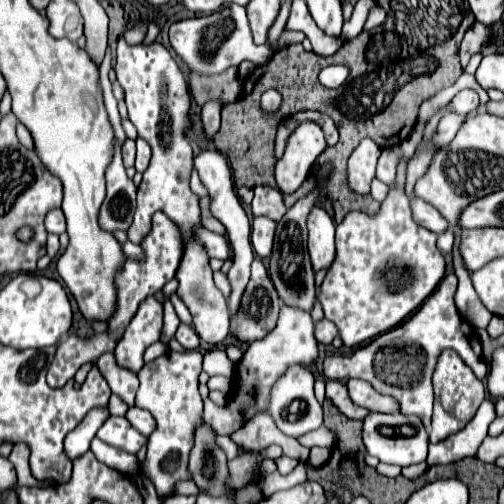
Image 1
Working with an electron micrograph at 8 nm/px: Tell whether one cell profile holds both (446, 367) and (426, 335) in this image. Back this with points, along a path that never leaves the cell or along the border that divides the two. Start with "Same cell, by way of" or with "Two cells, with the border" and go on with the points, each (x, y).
Two cells, with the border (434, 392), (432, 375), (436, 361), (443, 350), (451, 349), (457, 351), (463, 362), (474, 372)

